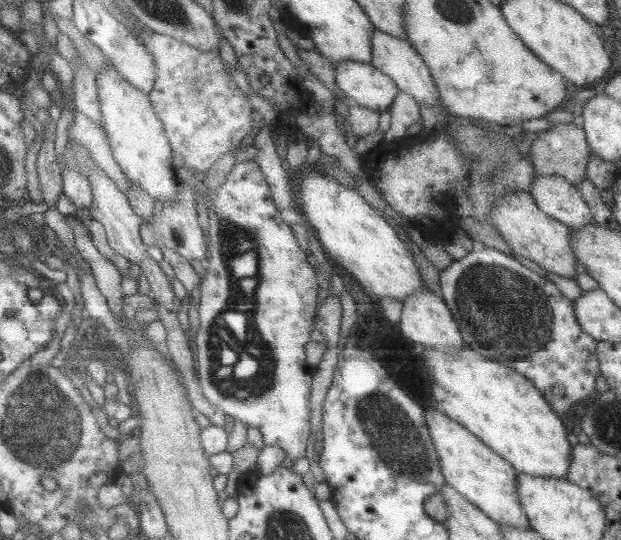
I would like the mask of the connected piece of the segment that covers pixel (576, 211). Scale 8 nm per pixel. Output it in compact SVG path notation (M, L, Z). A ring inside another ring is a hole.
M557 175L537 176L530 195L539 210L570 229L595 223L594 216L576 186Z

